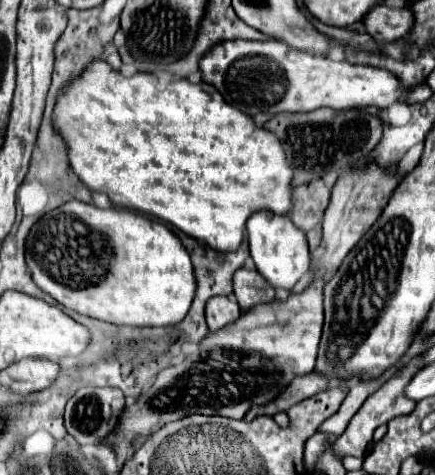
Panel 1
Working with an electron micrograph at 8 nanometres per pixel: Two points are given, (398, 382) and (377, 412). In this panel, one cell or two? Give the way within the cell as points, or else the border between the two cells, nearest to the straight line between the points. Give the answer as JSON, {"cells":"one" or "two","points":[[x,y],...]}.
{"cells":"one","points":[[384,397]]}

